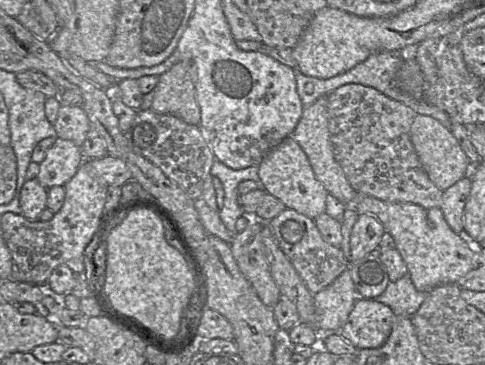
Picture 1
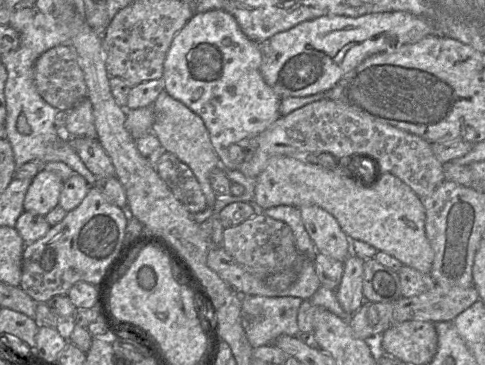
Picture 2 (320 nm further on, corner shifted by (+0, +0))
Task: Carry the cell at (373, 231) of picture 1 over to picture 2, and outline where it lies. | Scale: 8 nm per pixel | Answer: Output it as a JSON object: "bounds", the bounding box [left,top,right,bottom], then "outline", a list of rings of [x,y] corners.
{"bounds":[336,254,365,314],"outline":[[[351,254],[344,261],[341,282],[336,292],[337,300],[348,314],[354,314],[364,303],[363,275],[365,260]]]}

